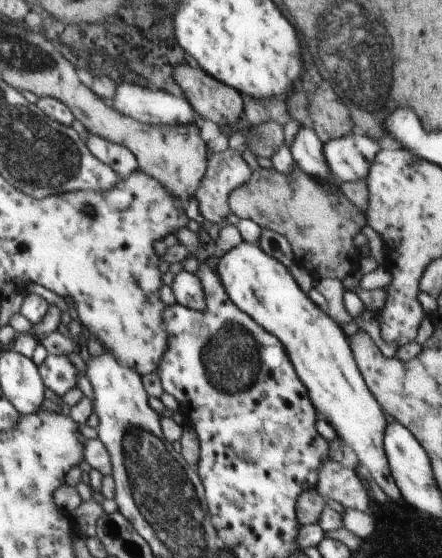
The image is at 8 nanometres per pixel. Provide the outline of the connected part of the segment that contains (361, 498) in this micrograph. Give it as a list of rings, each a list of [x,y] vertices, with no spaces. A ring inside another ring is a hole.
[[[328,459],[319,470],[316,490],[326,502],[336,500],[345,509],[370,511],[370,496],[355,469],[347,468],[341,462]]]

